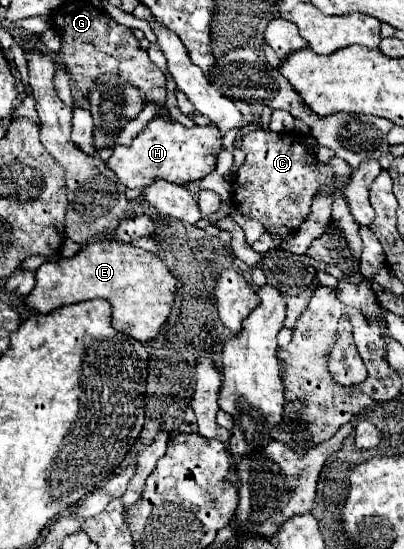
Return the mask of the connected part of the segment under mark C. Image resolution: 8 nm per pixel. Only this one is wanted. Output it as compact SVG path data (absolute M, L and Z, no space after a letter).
M256 130L244 136L236 148L246 154L246 160L236 172L236 184L232 184L232 204L248 218L260 220L266 232L288 234L298 230L298 226L310 214L316 188L324 184L332 172L328 172L328 168L324 168L324 172L316 172L316 168L308 168L304 164L302 136L296 132L278 134L272 130Z

